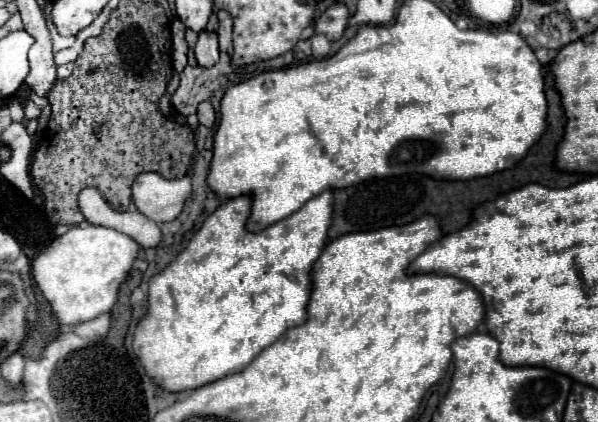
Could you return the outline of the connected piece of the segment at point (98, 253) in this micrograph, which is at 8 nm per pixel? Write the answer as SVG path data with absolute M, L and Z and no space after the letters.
M74 225L62 237L38 251L38 257L32 261L32 275L58 321L62 325L74 325L112 311L122 283L128 279L138 259L138 251L138 243L116 229Z

